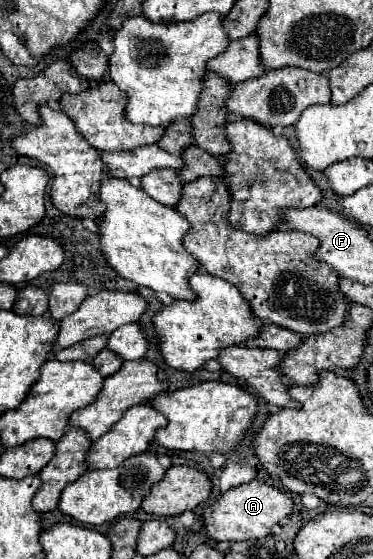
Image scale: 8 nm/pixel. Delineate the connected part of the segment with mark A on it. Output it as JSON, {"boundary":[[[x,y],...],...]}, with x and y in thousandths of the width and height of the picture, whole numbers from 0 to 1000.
{"boundary":[[[678,857],[668,864],[635,868],[609,882],[592,882],[566,903],[544,911],[544,936],[555,961],[576,968],[657,968],[657,964],[700,964],[727,953],[727,943],[764,928],[786,911],[786,896],[748,878],[743,871]]]}

